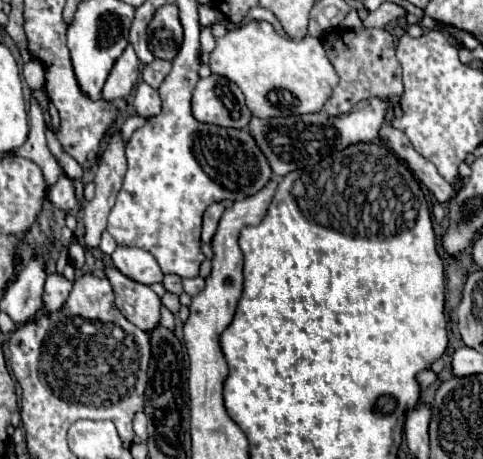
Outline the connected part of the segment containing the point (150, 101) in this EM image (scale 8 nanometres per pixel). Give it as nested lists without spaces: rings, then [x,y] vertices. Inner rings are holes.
[[[140,81],[134,93],[134,109],[140,117],[154,117],[160,113],[160,95],[148,83]]]

